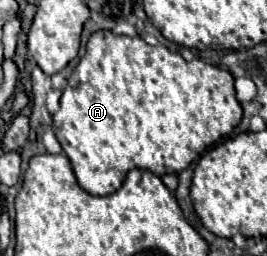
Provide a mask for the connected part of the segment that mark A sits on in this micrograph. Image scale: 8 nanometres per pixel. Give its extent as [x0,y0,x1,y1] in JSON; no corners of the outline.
[52,32,242,196]

